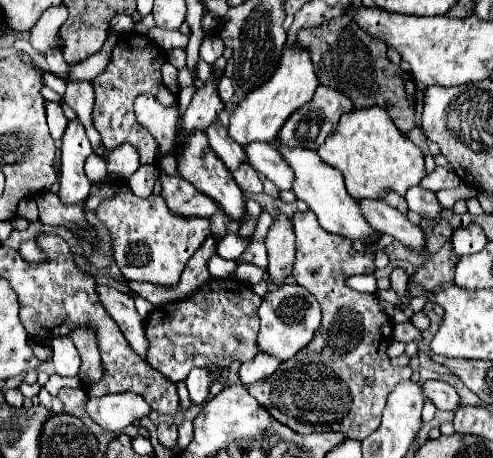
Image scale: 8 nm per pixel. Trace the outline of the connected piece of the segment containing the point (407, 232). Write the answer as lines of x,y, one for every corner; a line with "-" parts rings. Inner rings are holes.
357,200
363,218
379,234
391,234
395,240
419,250
425,244
423,232
407,220
405,214
391,208
383,200

